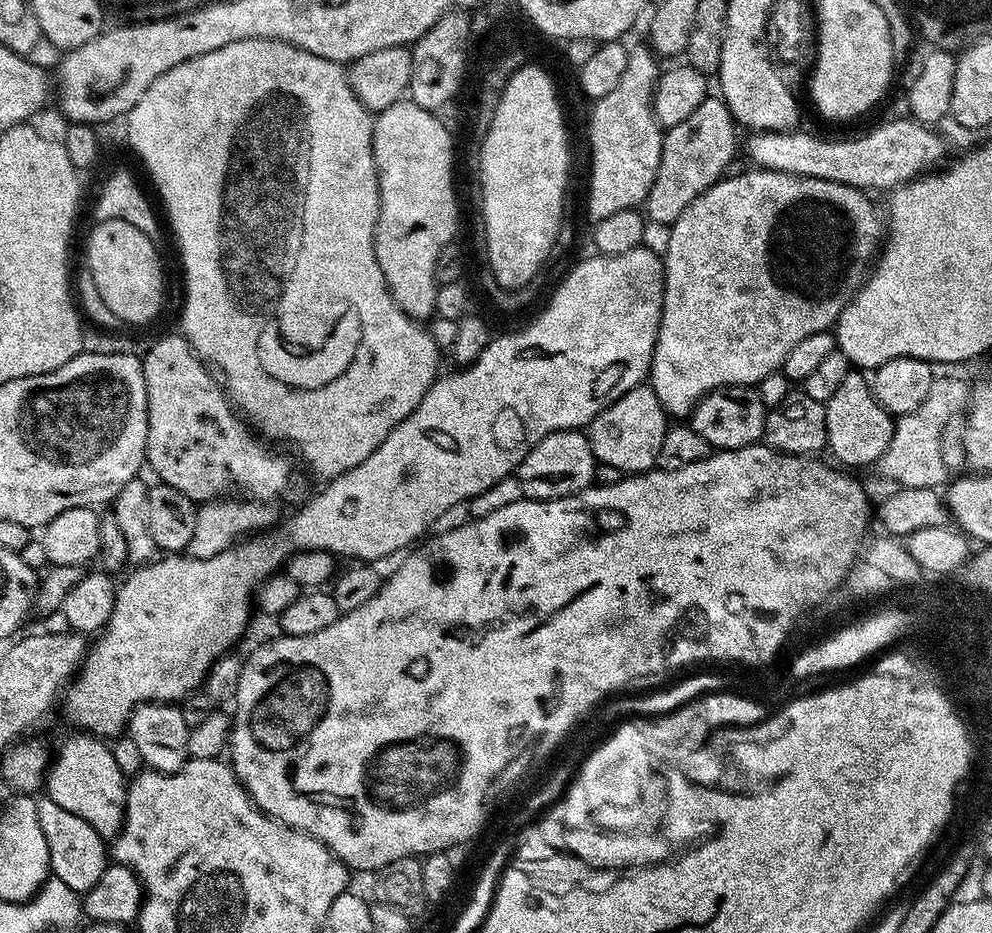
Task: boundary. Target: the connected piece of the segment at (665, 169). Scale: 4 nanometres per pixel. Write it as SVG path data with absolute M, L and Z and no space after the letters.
M709 94L683 122L664 132L662 154L654 182L642 205L647 219L671 226L711 184L729 171L728 163L736 156L738 125L719 95Z

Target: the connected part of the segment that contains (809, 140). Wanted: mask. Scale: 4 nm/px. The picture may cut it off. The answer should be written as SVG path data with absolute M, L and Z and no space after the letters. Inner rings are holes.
M911 118L880 124L865 136L853 140L819 140L808 132L758 132L749 135L748 156L755 167L769 172L789 172L791 176L813 176L833 180L851 188L895 190L931 169L944 156L944 144L931 127Z

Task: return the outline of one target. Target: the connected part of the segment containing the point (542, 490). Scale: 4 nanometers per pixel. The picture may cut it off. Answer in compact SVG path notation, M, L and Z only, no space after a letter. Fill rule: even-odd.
M580 430L555 432L539 440L522 458L514 473L521 484L521 494L529 500L560 500L563 496L573 496L586 488L593 487L596 479L596 456L587 435Z

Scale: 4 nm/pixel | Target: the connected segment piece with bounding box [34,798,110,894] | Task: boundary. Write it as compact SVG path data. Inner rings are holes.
M47 798L41 799L40 805L35 805L34 811L38 822L42 826L42 834L46 837L46 850L48 851L48 866L51 875L55 879L66 882L70 890L78 894L89 892L102 878L102 874L108 869L110 852L106 842L88 822L82 822L78 814L70 814L70 810L62 810L58 802Z

